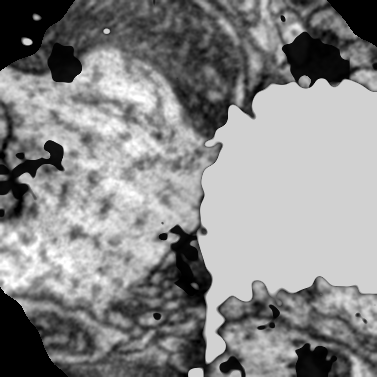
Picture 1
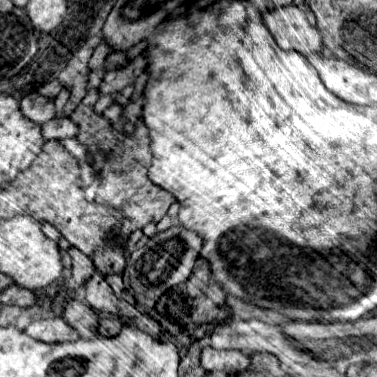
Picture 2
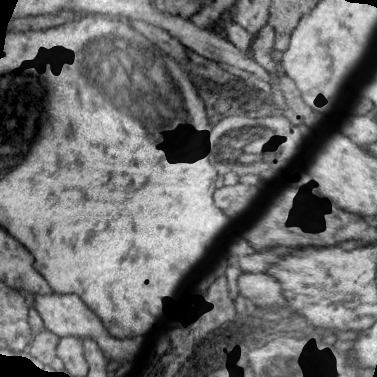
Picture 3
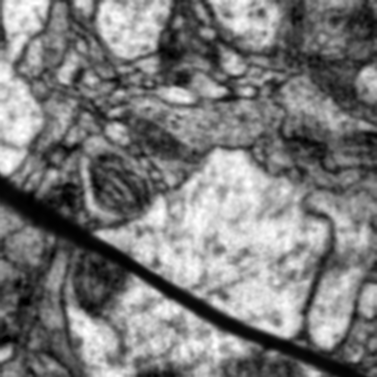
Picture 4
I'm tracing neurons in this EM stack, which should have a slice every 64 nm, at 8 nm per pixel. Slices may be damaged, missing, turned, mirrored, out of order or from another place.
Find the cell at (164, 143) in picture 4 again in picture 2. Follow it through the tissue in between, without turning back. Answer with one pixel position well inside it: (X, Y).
(121, 157)

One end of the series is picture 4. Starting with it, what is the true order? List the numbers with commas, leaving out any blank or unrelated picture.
4, 3, 2, 1

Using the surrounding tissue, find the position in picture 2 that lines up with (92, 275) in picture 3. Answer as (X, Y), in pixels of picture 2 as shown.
(274, 71)

